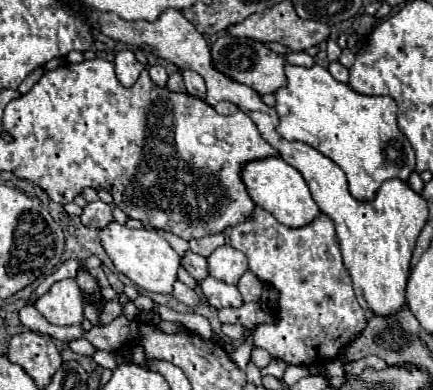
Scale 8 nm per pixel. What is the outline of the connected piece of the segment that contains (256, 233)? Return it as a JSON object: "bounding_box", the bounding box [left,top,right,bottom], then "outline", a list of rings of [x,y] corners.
{"bounding_box":[231,206,365,366],"outline":[[[257,206],[253,220],[233,228],[231,246],[249,258],[249,270],[263,284],[279,290],[277,322],[259,324],[253,330],[255,346],[265,348],[273,358],[303,366],[327,362],[339,356],[365,328],[365,310],[355,298],[329,216],[321,214],[303,228],[289,228]]]}

